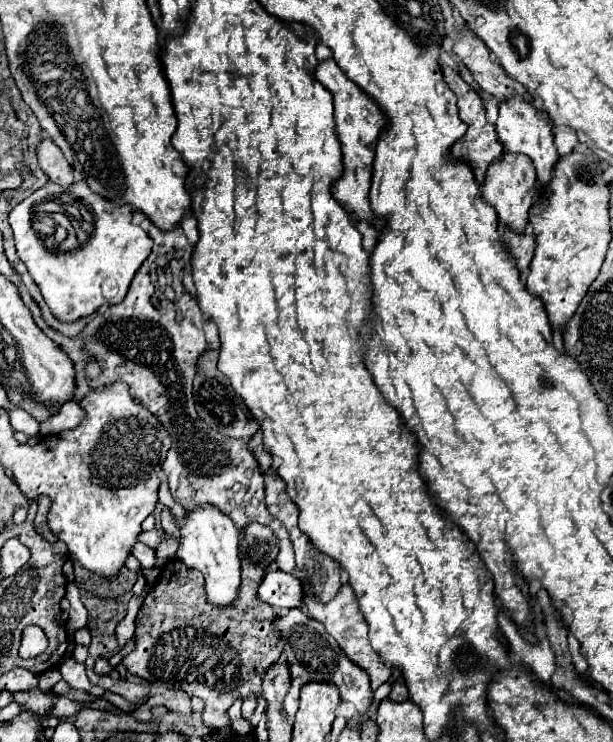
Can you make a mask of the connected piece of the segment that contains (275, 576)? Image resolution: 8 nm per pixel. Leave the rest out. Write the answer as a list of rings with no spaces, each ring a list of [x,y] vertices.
[[[269,570],[259,584],[259,598],[275,608],[299,608],[303,602],[301,580],[281,570]]]

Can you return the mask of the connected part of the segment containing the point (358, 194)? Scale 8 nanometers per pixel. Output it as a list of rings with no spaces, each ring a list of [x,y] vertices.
[[[331,58],[319,62],[315,76],[333,94],[335,132],[343,150],[343,180],[339,180],[333,186],[333,196],[343,206],[347,206],[357,218],[365,218],[373,228],[377,228],[377,220],[369,210],[369,184],[371,184],[371,168],[375,158],[375,144],[379,132],[385,126],[385,116],[379,110],[379,106],[371,100],[371,96],[367,96],[355,82],[351,82]]]

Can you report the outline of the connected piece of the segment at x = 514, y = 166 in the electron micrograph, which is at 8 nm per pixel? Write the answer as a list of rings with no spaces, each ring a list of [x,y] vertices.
[[[505,152],[501,160],[497,160],[489,170],[487,170],[487,180],[485,180],[485,190],[483,198],[495,208],[497,218],[503,226],[507,226],[513,232],[525,232],[527,226],[527,212],[533,204],[537,192],[535,184],[535,168],[531,168],[529,160],[523,160],[523,156],[511,156],[511,152]]]

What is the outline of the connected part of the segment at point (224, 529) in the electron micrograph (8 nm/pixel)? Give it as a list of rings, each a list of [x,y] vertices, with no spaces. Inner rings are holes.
[[[213,506],[195,508],[187,514],[181,526],[181,544],[175,558],[183,560],[187,566],[197,568],[205,576],[207,600],[219,608],[231,608],[239,596],[241,588],[241,558],[239,558],[239,530],[229,516],[215,510]]]

